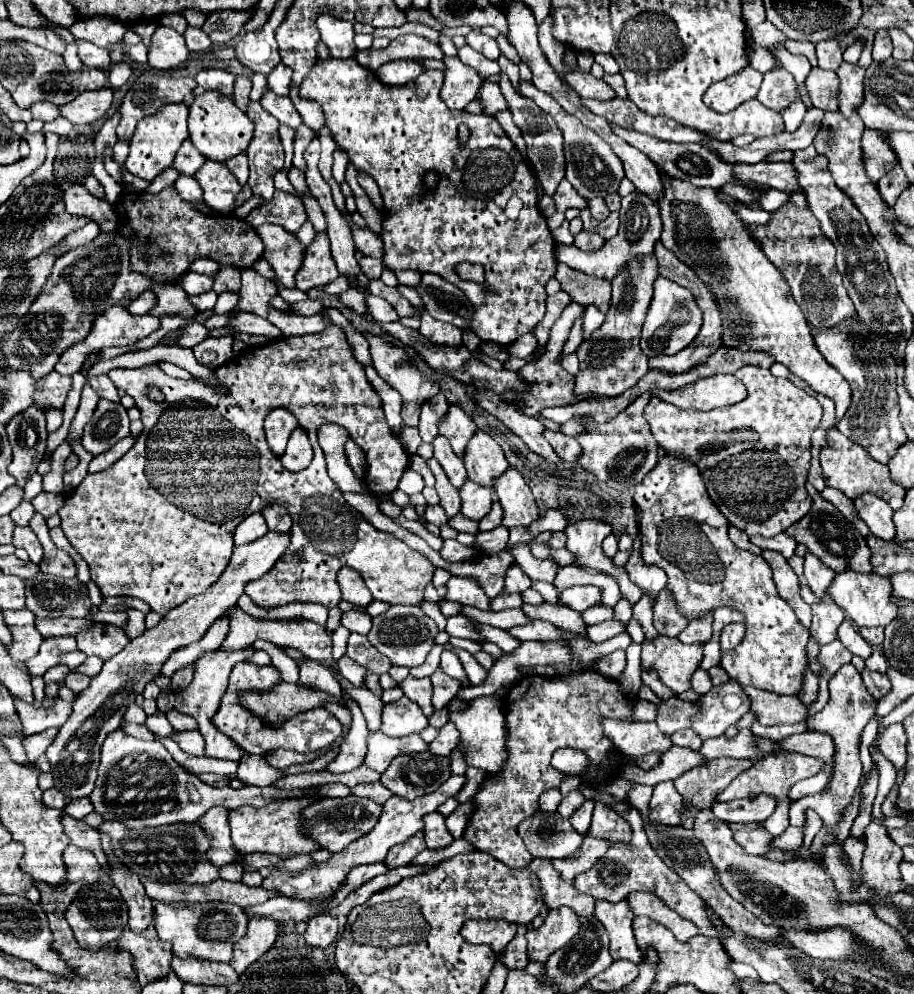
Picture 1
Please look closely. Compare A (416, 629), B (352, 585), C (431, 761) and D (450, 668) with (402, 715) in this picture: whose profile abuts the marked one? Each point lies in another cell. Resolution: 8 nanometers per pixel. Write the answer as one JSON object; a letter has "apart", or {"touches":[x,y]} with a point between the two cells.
{"A":"apart","B":"apart","C":"apart","D":"apart"}

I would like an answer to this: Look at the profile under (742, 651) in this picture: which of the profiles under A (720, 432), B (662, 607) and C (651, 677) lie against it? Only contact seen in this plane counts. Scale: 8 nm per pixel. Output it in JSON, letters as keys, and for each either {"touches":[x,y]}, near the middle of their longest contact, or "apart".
{"A":{"touches":[703,482]},"B":{"touches":[676,606]},"C":"apart"}

